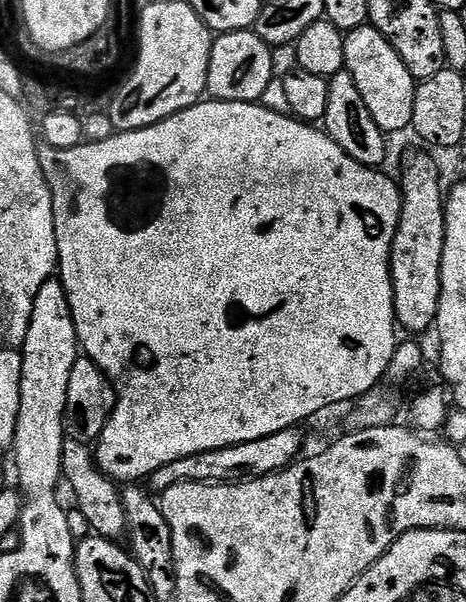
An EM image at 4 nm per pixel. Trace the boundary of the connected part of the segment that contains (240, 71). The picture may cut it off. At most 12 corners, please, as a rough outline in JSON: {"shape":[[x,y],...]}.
{"shape":[[253,29],[212,45],[206,90],[256,103],[276,78],[272,48]]}

